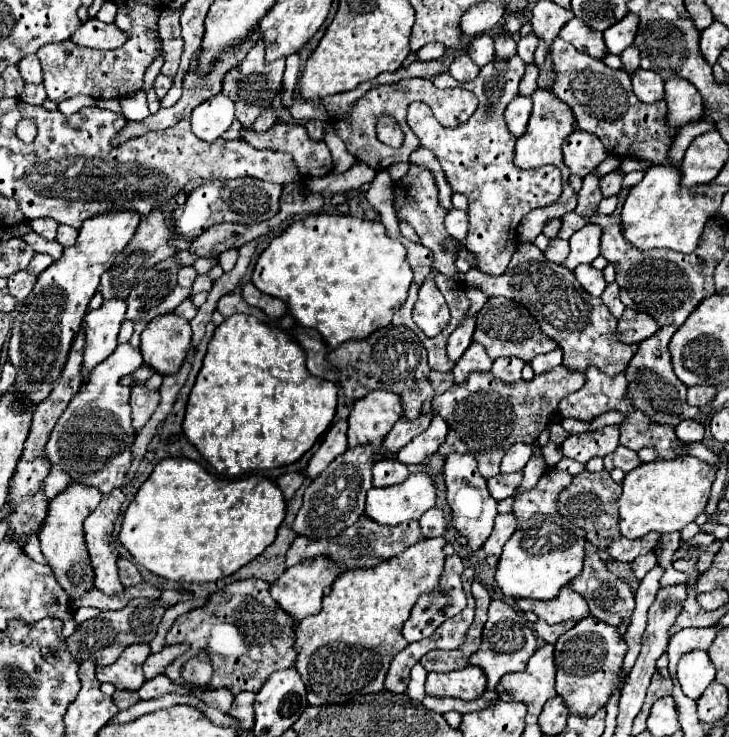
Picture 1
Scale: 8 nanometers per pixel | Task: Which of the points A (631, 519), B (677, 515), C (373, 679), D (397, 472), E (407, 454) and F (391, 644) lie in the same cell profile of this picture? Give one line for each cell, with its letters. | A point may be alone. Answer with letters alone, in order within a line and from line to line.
A B
C F
D
E

